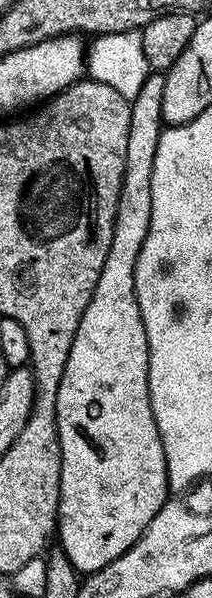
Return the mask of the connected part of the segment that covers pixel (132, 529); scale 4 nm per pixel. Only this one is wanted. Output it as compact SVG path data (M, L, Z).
M151 72L147 80L143 80L139 96L130 101L131 132L127 132L127 164L123 184L119 188L119 208L115 208L111 248L107 252L107 260L103 260L103 272L99 272L95 296L91 296L91 304L87 304L83 320L79 320L79 332L75 332L75 344L71 344L71 356L67 356L67 368L63 368L63 380L57 393L61 499L57 509L56 533L59 538L61 534L60 549L67 552L73 567L85 576L119 560L123 552L141 539L147 524L155 520L159 508L163 508L163 504L171 498L167 456L164 455L163 440L156 427L149 395L149 341L135 292L139 252L143 252L143 240L147 240L147 232L151 228L151 176L163 129L164 83L164 73Z

